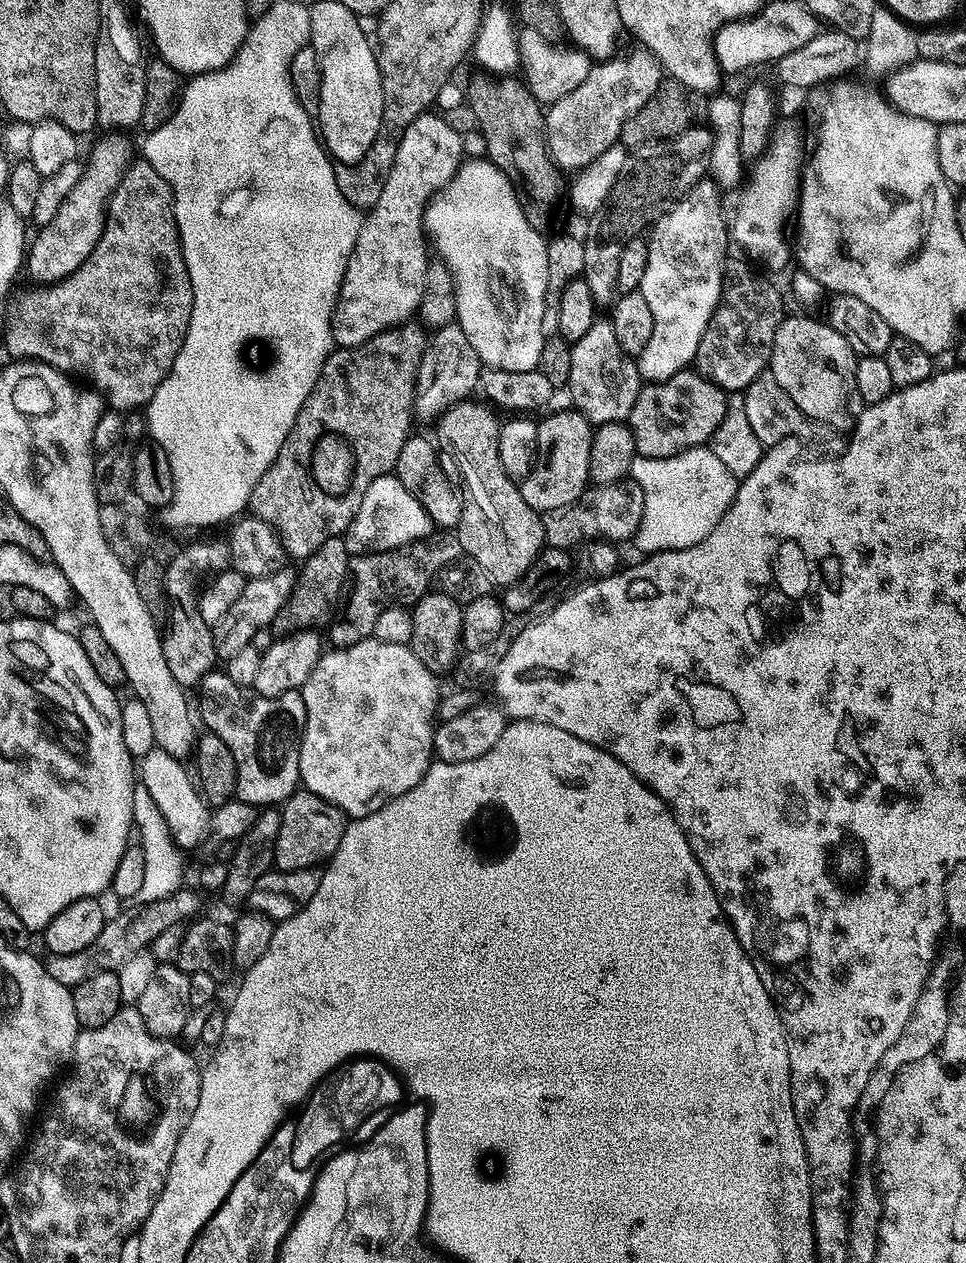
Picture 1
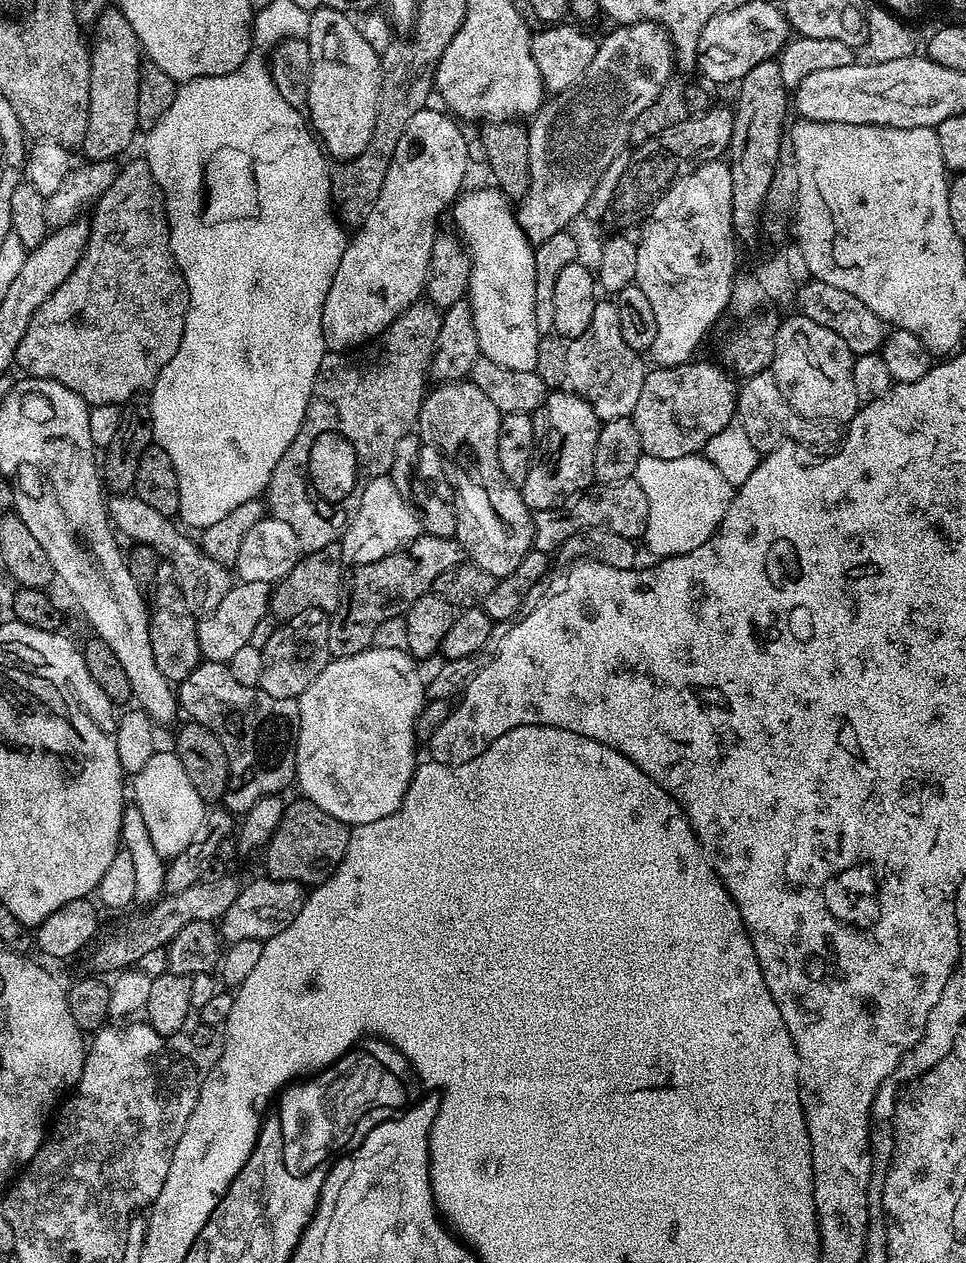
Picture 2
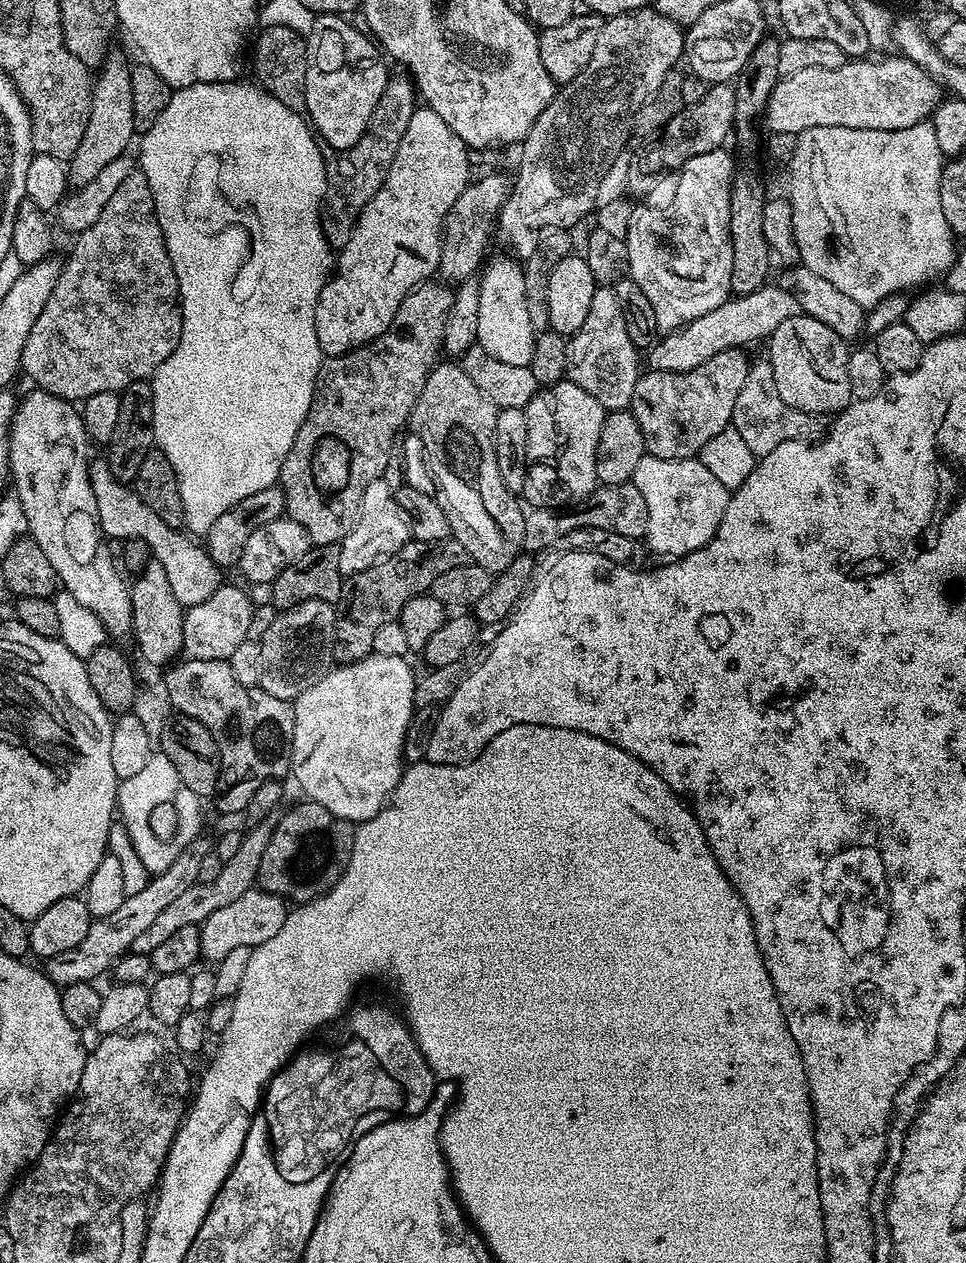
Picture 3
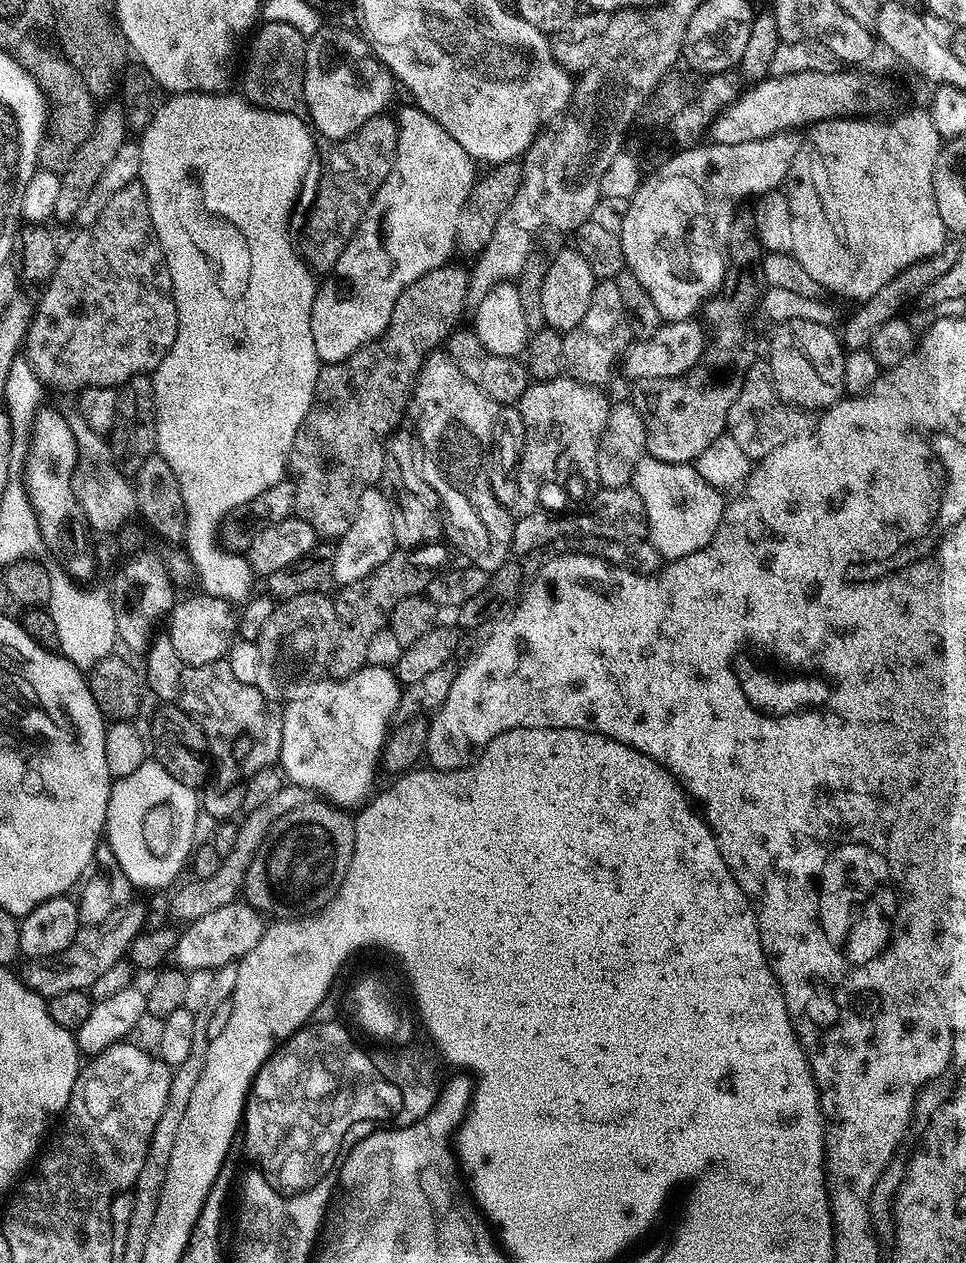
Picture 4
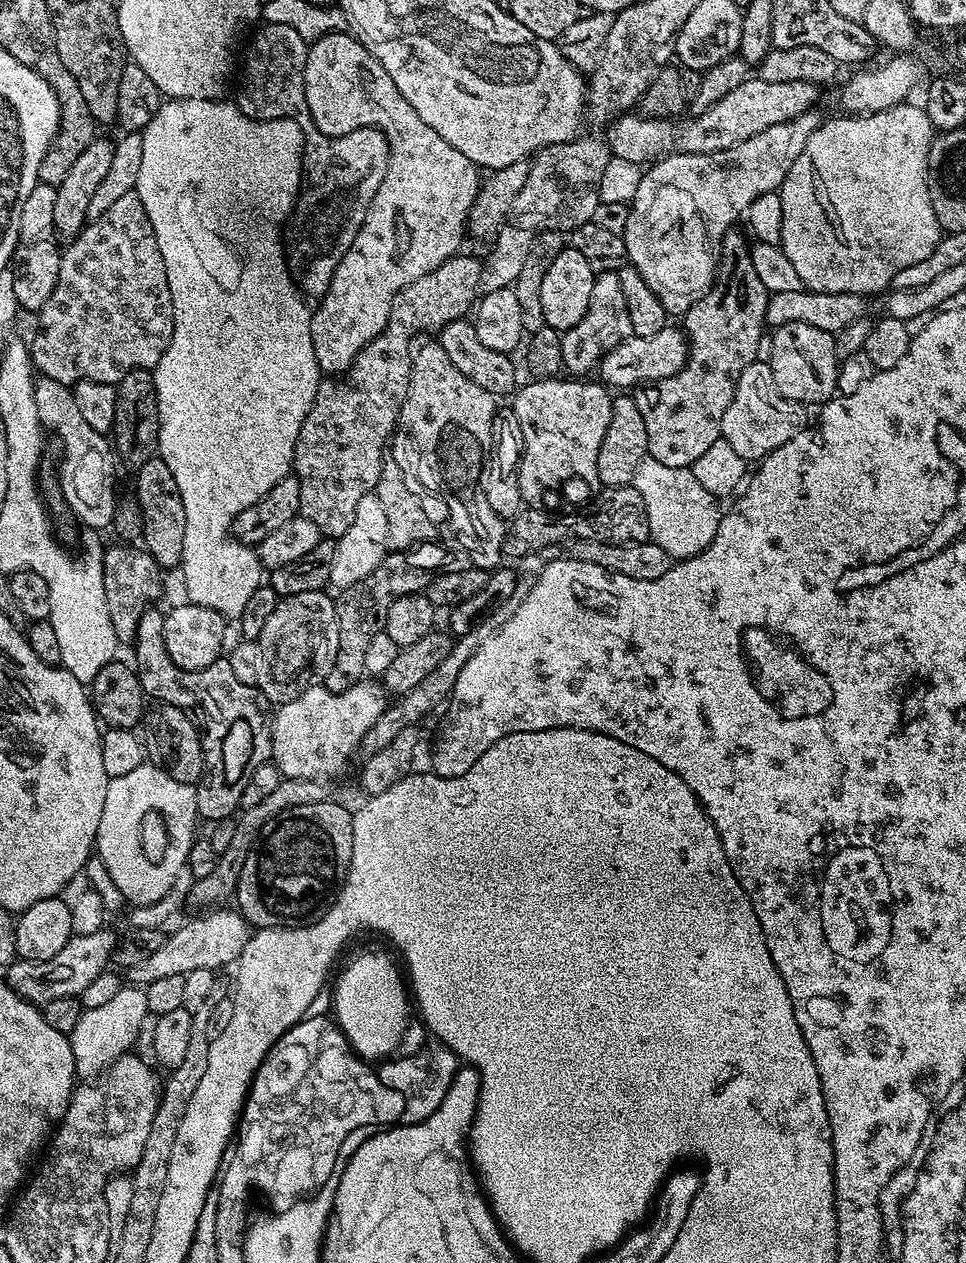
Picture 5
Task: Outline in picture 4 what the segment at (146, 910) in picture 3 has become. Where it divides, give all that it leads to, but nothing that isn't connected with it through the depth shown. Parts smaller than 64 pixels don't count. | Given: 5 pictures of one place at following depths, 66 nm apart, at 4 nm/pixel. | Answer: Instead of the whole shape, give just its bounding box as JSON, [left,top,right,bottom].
[22,900,146,998]

